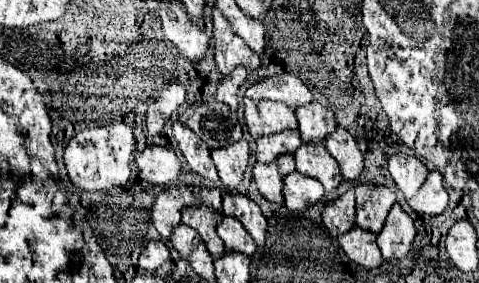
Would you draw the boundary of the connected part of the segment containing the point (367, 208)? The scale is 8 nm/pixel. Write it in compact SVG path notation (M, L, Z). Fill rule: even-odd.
M361 183L355 187L357 195L357 225L365 231L379 233L385 217L395 203L395 193L383 185Z

